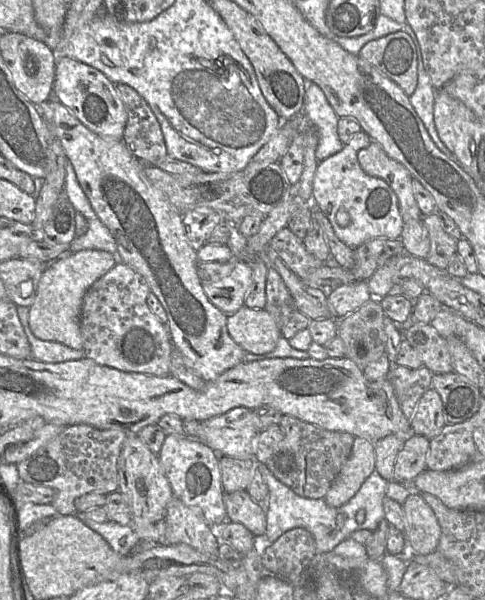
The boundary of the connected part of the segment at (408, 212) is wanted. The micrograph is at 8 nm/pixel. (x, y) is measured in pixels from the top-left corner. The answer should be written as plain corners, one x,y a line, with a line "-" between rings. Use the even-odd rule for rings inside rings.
376,142
359,150
357,159
366,174
387,182
398,198
403,222
422,220
423,215
415,200
411,173
399,162
390,158

